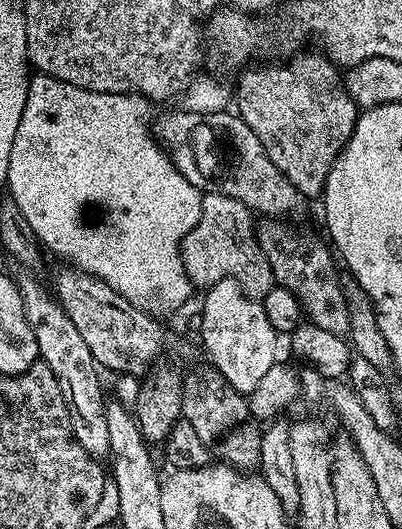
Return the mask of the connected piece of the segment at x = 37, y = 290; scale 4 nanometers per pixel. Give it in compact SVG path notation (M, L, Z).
M31 277L18 278L19 294L23 300L23 314L27 316L29 331L33 331L33 339L39 348L42 364L53 371L57 383L63 392L63 400L67 402L67 410L71 413L71 433L76 443L96 459L106 458L110 454L109 425L105 419L105 396L99 386L100 366L95 356L89 351L85 339L73 327L69 315L55 300L52 290L47 289L39 281Z

